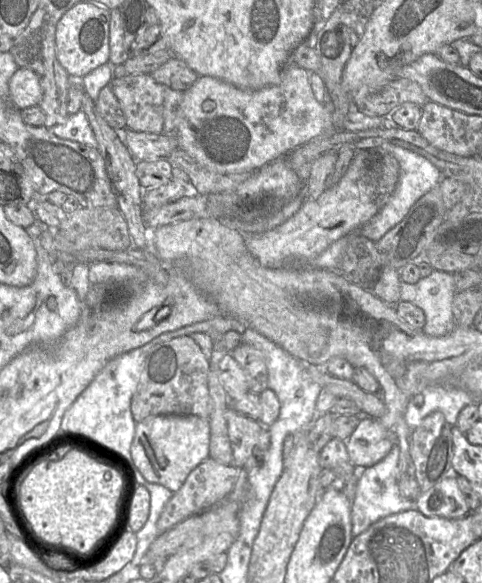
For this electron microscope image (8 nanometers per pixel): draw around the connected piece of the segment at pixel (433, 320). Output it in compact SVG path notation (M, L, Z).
M433 270L427 278L416 284L400 282L401 301L419 307L425 315L423 333L431 337L443 337L456 326L452 312L456 295L454 275Z

